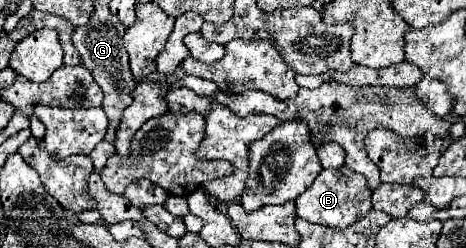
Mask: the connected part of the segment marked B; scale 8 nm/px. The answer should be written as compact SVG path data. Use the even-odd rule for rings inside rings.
M341 166L337 170L321 170L321 174L315 178L315 182L295 200L297 204L297 216L303 220L309 220L313 224L323 224L331 228L347 228L361 220L373 206L371 206L371 190L363 178L363 174L357 174L349 170L347 166Z

